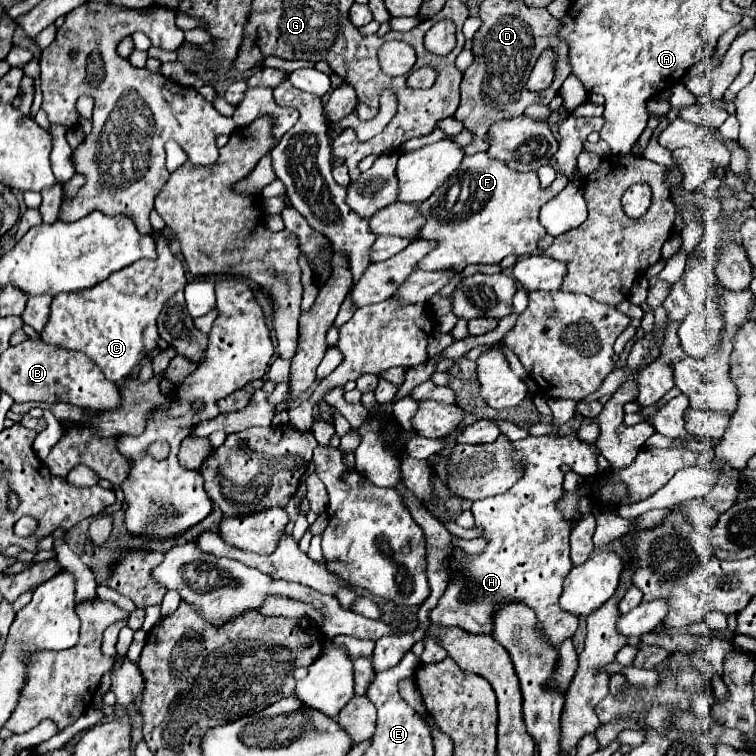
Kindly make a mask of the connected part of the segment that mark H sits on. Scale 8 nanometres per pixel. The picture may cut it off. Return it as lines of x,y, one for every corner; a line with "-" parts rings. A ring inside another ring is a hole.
570,431
568,435
542,435
542,437
526,437
522,441
512,443
512,461
514,465
522,467
522,477
502,495
486,497
482,501
476,501
472,505
472,515
476,519
476,527
482,529
482,537
486,539
486,549
478,555
466,555
462,557
462,569
450,577
450,583
440,597
438,605
434,611
430,611
430,621
444,625
444,627
460,627
466,629
468,633
482,633
482,635
492,635
494,629
494,613
508,601
518,601
528,605
538,619
538,629
542,637
558,647
562,641
574,637
576,627
578,627
578,617
572,617
570,613
564,613
558,605
560,593
562,593
562,581
572,569
570,561
570,547
568,547
568,537
572,527
568,521
564,521
562,513
558,511
556,503
562,499
564,489
562,489
562,471
560,465
569,465
573,471
581,476
592,476
598,470
598,455
600,449
596,443
586,443
582,441
576,431

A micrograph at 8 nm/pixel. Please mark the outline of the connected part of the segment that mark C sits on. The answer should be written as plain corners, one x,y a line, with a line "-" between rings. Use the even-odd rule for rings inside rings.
158,233
158,257
154,261
134,261
126,269
112,273
92,289
76,293
58,293
52,299
52,313
42,331
42,341
86,353
100,371
120,385
132,369
156,347
160,335
156,319
162,305
186,287
186,275
180,259
170,251
166,239

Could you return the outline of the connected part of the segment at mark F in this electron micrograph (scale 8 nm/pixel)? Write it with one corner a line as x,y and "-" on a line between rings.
486,153
464,157
458,173
452,173
440,189
436,189
426,201
418,203
426,223
416,239
424,237
436,241
436,247
418,263
418,269
454,271
460,275
468,265
490,265
500,263
506,255
522,257
534,253
538,241
546,235
544,227
538,223
538,211
566,185
568,177
558,173
548,189
540,189
534,171
512,171
506,163
496,161

